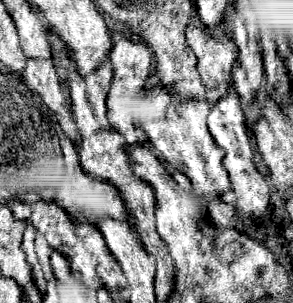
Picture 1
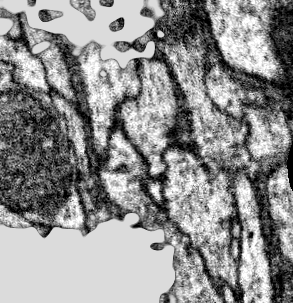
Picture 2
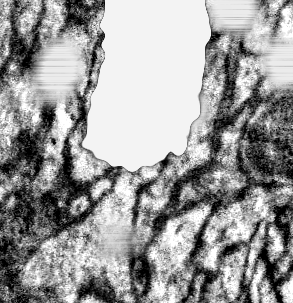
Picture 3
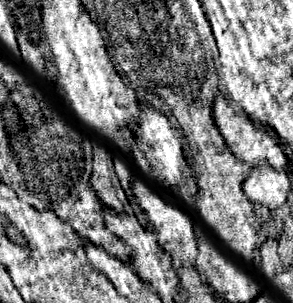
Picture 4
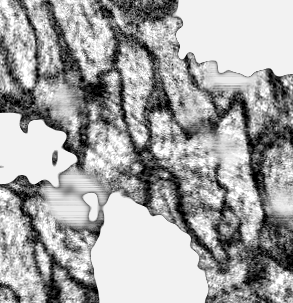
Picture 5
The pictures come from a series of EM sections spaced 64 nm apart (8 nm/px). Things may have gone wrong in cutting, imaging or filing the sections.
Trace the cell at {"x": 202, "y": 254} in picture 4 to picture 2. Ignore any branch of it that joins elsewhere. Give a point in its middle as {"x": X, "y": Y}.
{"x": 204, "y": 209}

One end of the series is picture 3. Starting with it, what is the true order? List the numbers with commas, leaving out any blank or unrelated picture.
3, 1, 5, 2, 4

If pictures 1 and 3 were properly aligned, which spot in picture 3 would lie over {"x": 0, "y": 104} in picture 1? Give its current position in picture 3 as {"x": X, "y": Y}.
{"x": 292, "y": 111}

